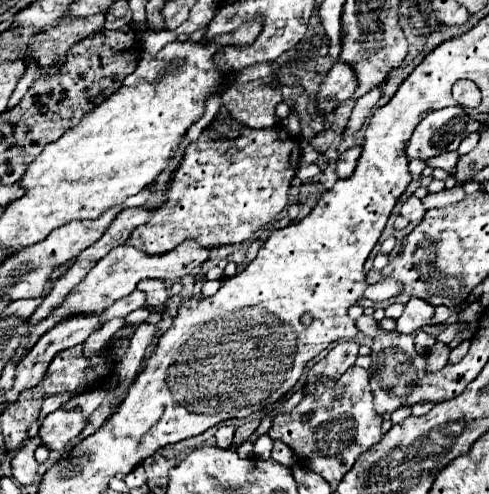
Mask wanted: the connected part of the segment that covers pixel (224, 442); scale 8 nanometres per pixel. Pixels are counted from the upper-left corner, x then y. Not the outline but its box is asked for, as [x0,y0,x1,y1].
[215,427,237,449]

